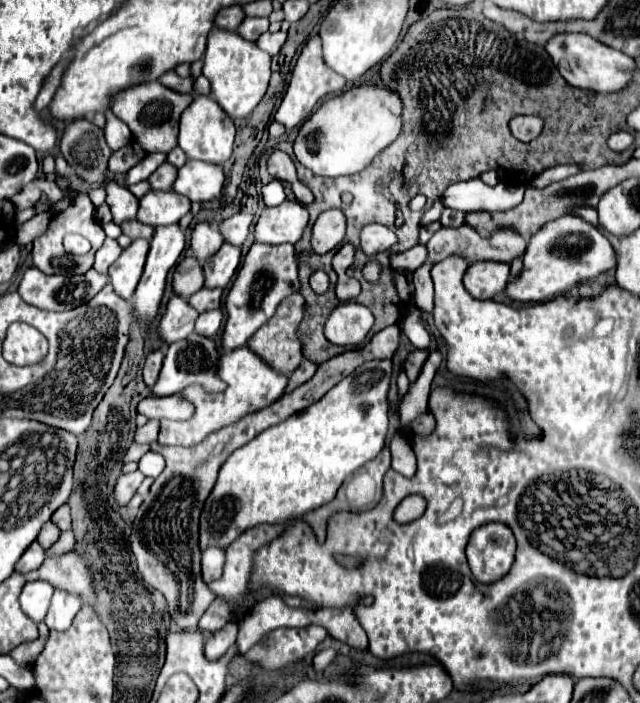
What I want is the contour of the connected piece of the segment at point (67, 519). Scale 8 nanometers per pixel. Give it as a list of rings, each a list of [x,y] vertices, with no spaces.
[[[62,505],[56,513],[54,513],[54,517],[52,517],[52,521],[62,529],[62,531],[66,531],[66,529],[70,529],[72,527],[72,517],[70,517],[70,505]]]

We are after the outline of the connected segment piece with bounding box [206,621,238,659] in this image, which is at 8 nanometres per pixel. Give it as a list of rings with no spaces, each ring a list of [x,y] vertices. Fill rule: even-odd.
[[[232,621],[232,623],[224,625],[222,629],[214,631],[212,635],[208,635],[208,639],[206,639],[206,655],[210,659],[220,657],[236,641],[236,633],[238,633],[238,625],[234,625],[234,621]]]

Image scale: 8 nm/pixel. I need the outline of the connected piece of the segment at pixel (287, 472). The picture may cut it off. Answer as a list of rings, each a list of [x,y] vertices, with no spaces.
[[[374,359],[360,365],[354,373],[332,387],[320,401],[306,411],[288,417],[286,421],[262,431],[250,443],[234,451],[222,465],[216,487],[212,489],[200,517],[200,547],[228,547],[242,531],[260,523],[284,523],[330,503],[336,491],[356,469],[374,459],[386,445],[388,433],[388,389],[392,379],[392,361]]]

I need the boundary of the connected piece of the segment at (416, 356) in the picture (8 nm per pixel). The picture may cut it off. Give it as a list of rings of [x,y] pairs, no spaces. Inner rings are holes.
[[[416,349],[414,353],[410,353],[410,357],[408,357],[406,365],[404,365],[410,383],[414,383],[414,381],[418,379],[418,375],[420,375],[420,371],[422,371],[422,367],[424,367],[424,361],[426,361],[426,357],[428,357],[428,353],[430,353],[428,349]]]

